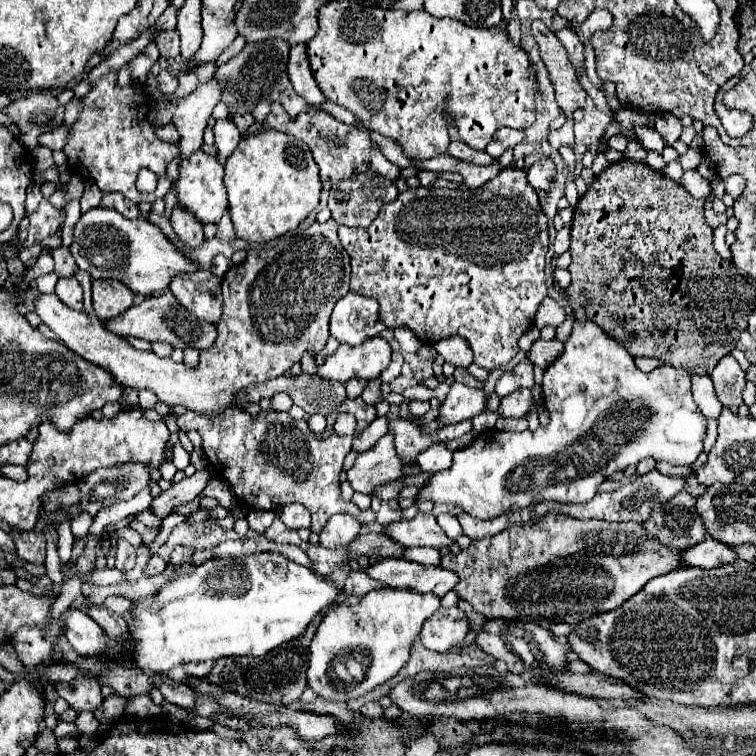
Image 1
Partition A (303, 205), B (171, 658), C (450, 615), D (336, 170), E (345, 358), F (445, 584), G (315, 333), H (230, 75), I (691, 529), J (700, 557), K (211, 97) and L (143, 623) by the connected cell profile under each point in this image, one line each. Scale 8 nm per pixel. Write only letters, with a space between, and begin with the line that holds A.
A
B L
C
D
E
F
G
H
I
J
K

